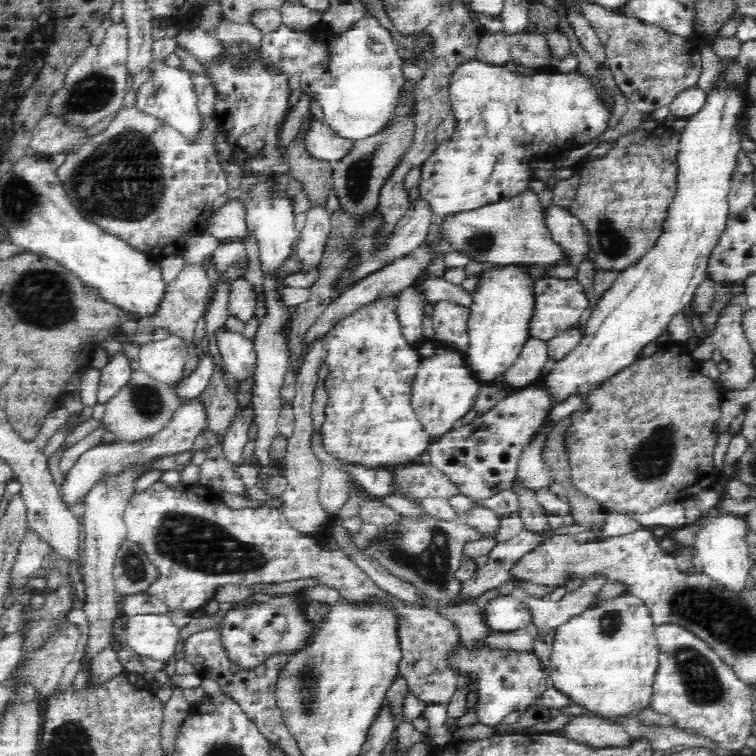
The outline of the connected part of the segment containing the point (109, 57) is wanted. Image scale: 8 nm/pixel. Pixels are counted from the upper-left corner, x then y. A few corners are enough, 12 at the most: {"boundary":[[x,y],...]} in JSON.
{"boundary":[[123,21],[85,48],[45,116],[88,131],[123,107]]}

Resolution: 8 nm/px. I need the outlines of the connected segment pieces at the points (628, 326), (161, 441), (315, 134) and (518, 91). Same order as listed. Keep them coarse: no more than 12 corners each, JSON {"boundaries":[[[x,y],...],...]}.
{"boundaries":[[[743,88],[678,144],[658,243],[537,382],[552,407],[640,359],[704,282],[731,214]],[[204,401],[176,407],[160,432],[88,449],[65,474],[64,504],[106,473],[188,450],[206,431]],[[312,118],[306,149],[316,160],[334,164],[355,140]],[[472,58],[449,76],[458,126],[420,165],[440,226],[509,200],[538,153],[611,113],[578,70]]]}

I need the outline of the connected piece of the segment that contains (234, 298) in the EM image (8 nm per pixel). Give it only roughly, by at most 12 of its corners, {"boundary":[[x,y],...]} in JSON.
{"boundary":[[244,277],[230,288],[229,316],[246,325],[255,316],[254,286]]}

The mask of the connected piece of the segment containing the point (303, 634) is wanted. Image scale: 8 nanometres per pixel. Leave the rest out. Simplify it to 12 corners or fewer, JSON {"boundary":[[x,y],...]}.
{"boundary":[[297,592],[234,603],[218,631],[230,659],[256,668],[305,645]]}

